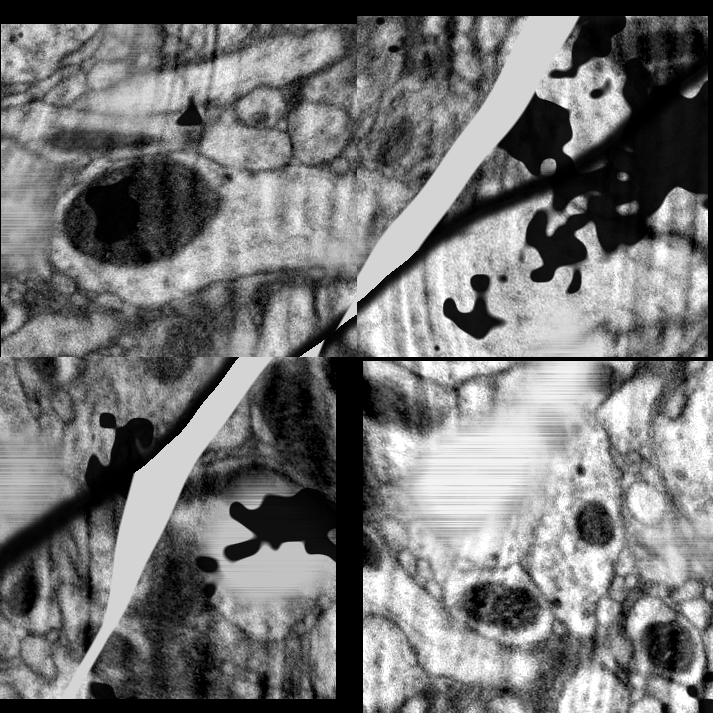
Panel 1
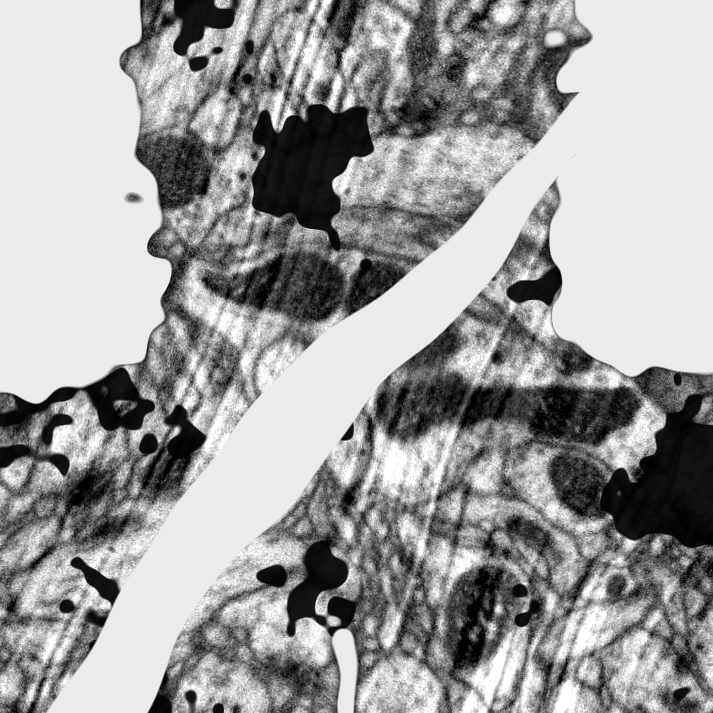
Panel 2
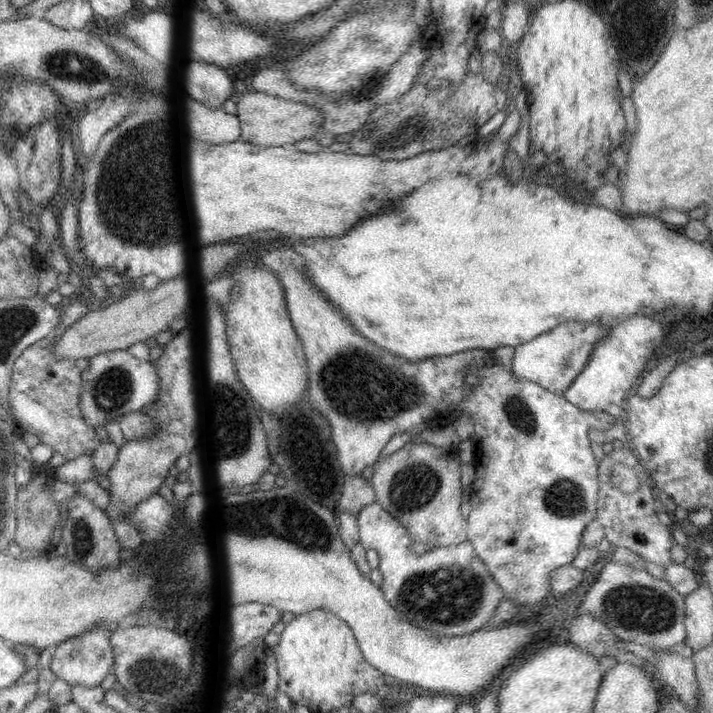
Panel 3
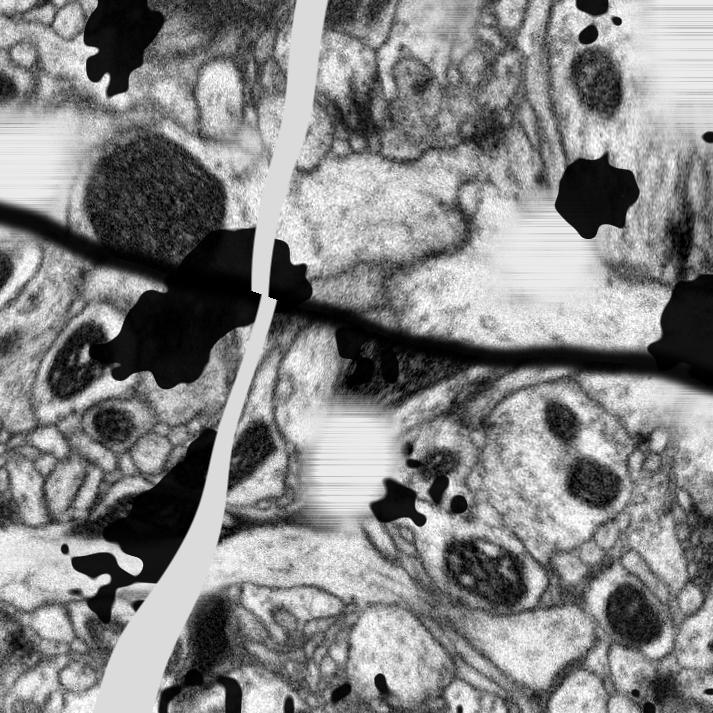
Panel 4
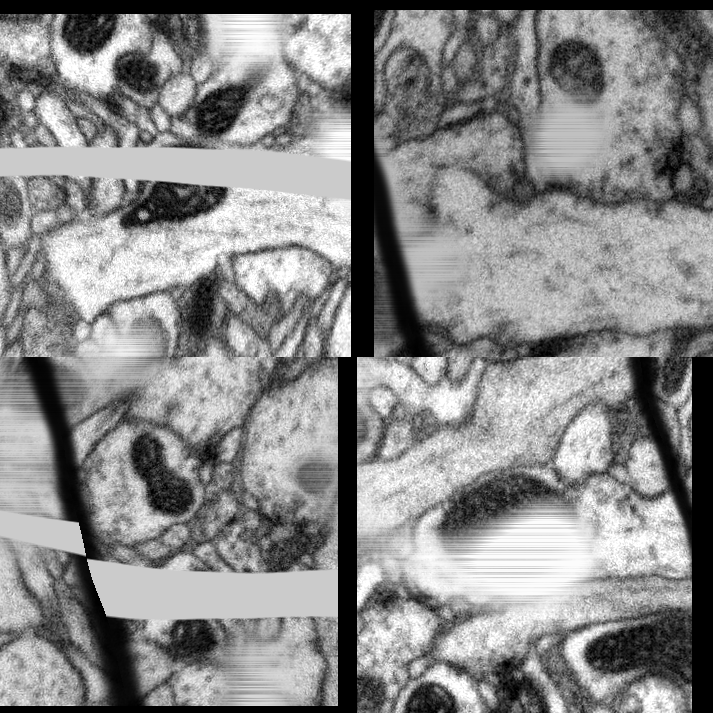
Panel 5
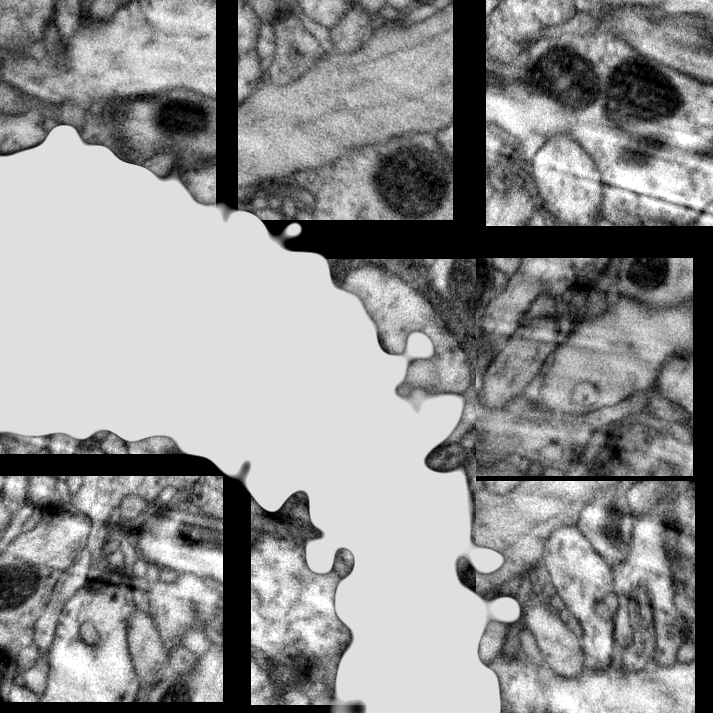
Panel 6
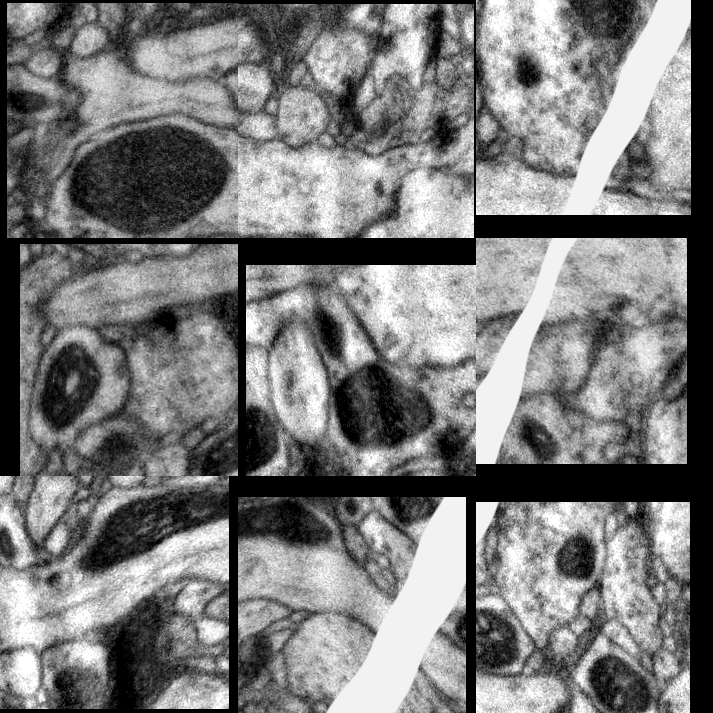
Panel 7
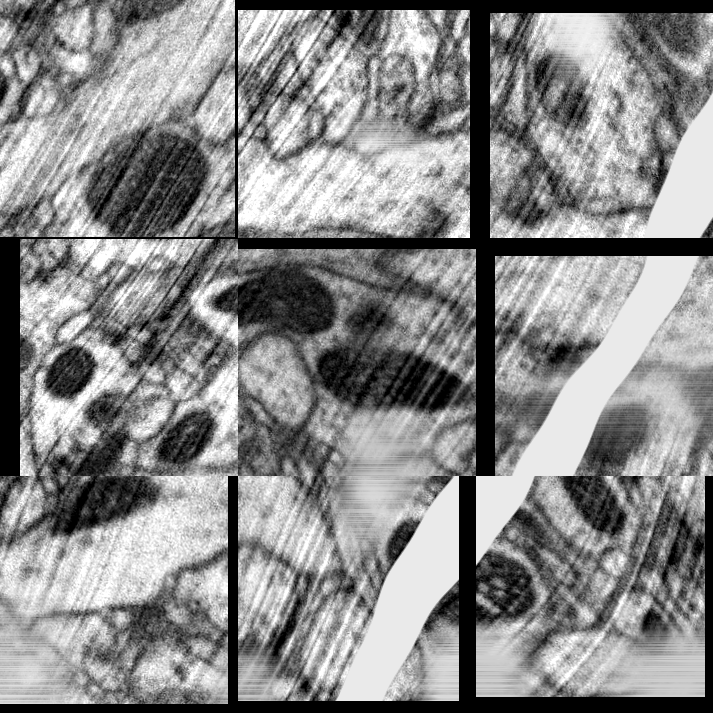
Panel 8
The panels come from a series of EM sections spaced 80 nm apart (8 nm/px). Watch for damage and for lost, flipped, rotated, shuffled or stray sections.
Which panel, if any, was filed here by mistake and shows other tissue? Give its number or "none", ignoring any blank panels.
none

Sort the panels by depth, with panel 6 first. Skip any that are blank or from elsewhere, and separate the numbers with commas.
6, 2, 8, 5, 4, 7, 3, 1

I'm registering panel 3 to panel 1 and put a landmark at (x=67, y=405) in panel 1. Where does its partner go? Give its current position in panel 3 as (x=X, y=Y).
(x=128, y=420)

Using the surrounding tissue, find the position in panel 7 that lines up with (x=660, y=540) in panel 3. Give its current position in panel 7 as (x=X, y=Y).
(x=648, y=613)

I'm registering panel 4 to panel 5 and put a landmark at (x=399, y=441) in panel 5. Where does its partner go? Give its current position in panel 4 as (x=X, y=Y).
(x=42, y=100)

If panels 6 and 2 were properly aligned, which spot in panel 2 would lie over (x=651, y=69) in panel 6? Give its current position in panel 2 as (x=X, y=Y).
(x=397, y=265)

